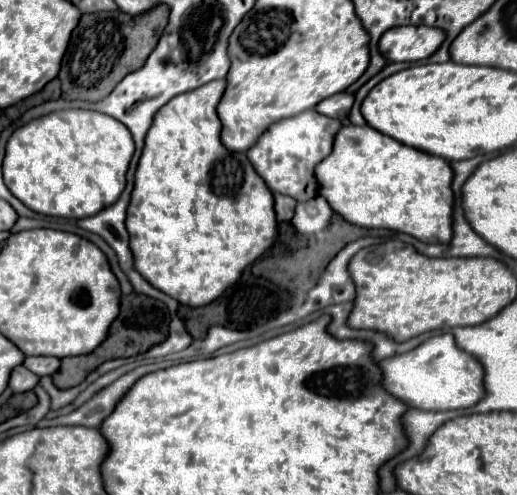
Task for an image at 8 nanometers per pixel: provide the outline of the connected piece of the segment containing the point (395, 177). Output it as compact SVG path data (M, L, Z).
M368 124L340 128L332 154L316 166L316 180L334 212L356 226L398 230L426 244L452 240L454 172L450 162L410 148Z

